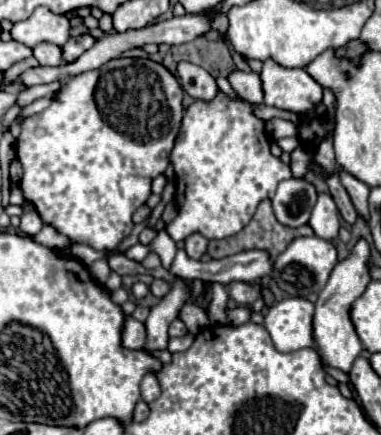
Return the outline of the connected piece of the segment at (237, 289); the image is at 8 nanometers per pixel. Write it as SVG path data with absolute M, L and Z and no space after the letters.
M230 284L230 296L238 304L252 304L260 296L258 284Z

